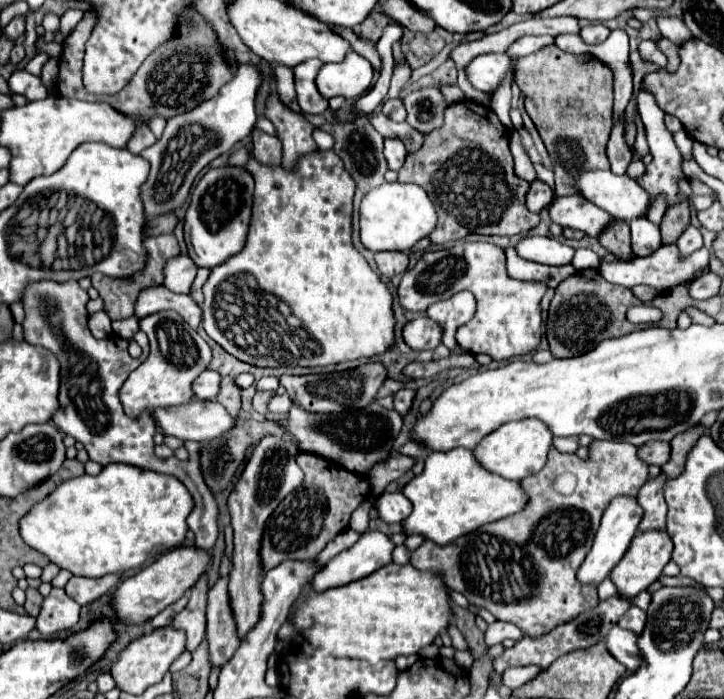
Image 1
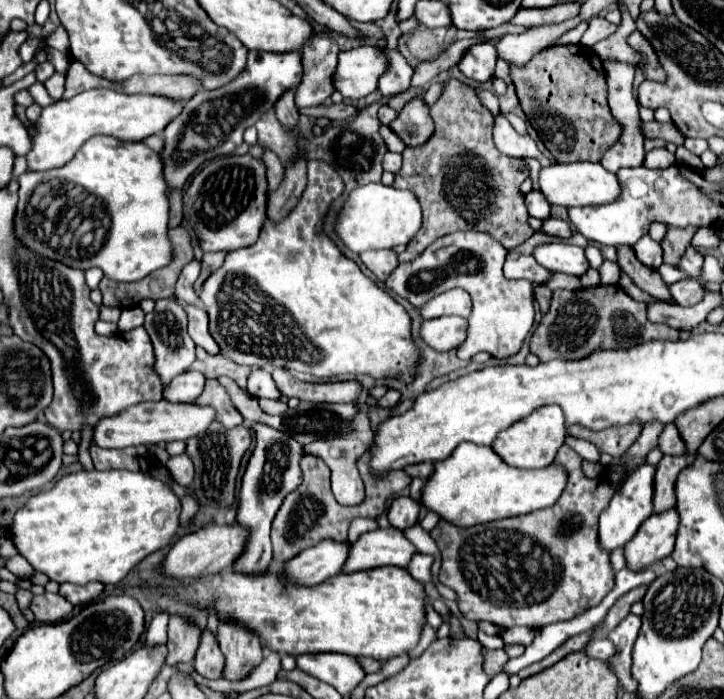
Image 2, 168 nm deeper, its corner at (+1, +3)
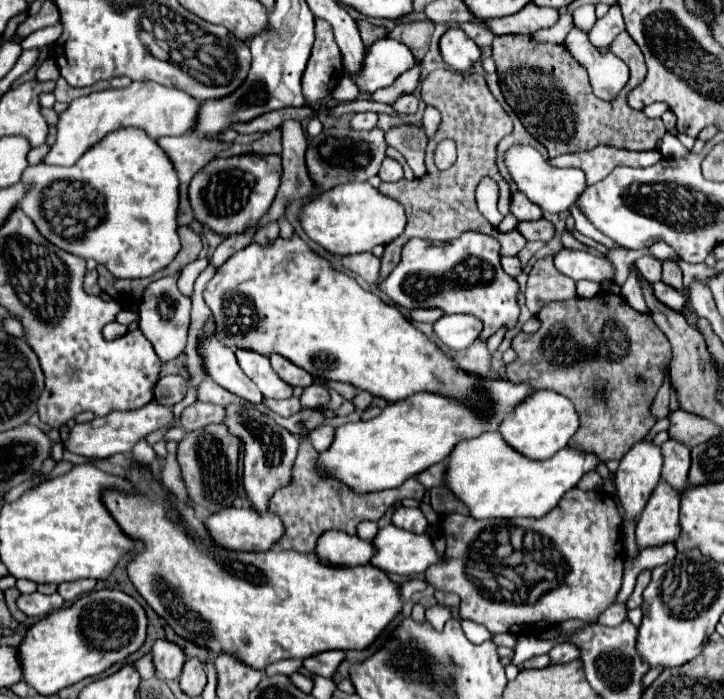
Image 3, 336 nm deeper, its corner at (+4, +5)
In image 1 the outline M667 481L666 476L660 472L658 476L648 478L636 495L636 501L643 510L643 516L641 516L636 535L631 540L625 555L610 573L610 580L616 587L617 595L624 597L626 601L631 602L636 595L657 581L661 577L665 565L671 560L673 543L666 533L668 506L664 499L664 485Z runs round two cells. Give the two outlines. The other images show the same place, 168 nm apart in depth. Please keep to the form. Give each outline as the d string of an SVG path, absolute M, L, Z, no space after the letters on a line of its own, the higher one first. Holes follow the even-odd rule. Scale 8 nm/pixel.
M660 472L654 478L648 478L636 495L637 504L643 510L643 516L638 526L638 532L666 531L668 506L664 499L664 485L668 480Z
M637 531L625 555L610 573L610 580L616 587L617 595L631 602L636 595L661 577L665 565L671 560L672 552L673 543L666 531Z

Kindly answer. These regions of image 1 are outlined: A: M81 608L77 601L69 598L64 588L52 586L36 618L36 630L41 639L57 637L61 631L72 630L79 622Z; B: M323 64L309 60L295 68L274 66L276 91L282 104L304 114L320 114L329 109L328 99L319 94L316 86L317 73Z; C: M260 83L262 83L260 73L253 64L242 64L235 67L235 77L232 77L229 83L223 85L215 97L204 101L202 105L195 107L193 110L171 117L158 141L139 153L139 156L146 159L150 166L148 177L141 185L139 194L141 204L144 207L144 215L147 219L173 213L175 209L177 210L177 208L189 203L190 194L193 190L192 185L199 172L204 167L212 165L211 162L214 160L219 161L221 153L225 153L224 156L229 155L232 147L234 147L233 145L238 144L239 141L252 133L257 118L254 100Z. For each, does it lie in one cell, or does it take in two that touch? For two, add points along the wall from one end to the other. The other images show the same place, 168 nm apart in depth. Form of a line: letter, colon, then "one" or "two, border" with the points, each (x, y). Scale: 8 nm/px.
A: one
B: two, border (293, 68), (295, 101), (299, 110)
C: one

